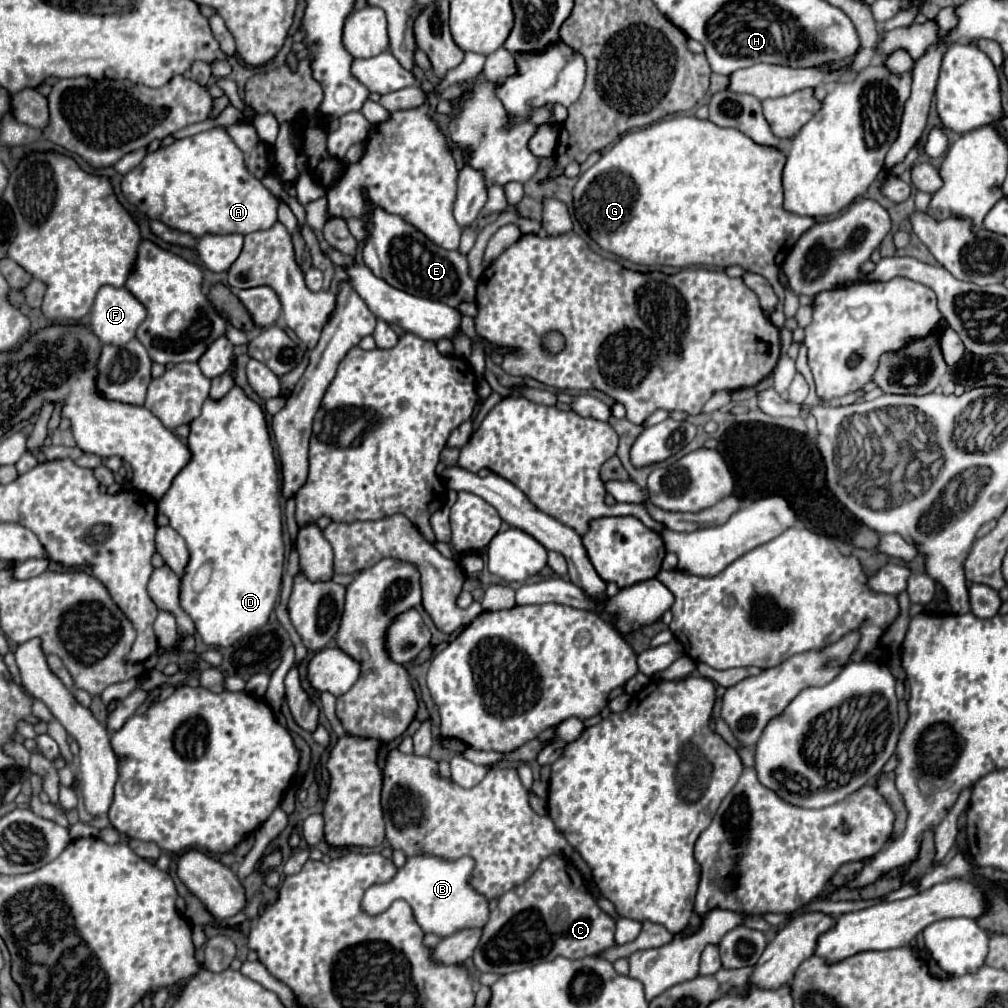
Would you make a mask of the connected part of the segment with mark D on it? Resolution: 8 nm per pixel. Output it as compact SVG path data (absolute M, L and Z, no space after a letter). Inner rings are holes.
M238 385L222 399L208 399L204 403L200 417L190 423L188 447L192 459L174 477L168 493L158 501L158 513L170 519L170 525L184 537L190 551L188 565L180 579L180 607L192 617L196 633L206 645L228 647L232 637L244 637L266 625L280 597L284 541L278 503L278 465L264 411L258 403L248 399ZM202 569L208 569L208 577L202 581L204 587L194 587L194 579L200 579L198 575Z

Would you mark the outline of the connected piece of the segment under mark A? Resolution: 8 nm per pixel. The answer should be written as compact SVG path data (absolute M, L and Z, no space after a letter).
M214 127L202 131L198 135L178 139L174 145L148 153L138 167L128 171L122 179L122 195L150 219L162 219L168 227L178 227L178 231L186 231L194 237L206 235L206 231L214 231L214 235L228 233L254 233L260 229L268 229L276 223L278 197L274 197L262 181L254 179L242 161L242 151L234 147L234 141L226 135L222 127Z

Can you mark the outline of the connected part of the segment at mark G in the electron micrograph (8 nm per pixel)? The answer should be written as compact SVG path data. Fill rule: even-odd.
M676 115L670 119L662 119L654 125L648 125L644 129L636 129L626 133L618 143L614 143L604 155L602 159L592 165L588 171L584 171L578 177L578 183L574 185L574 213L578 223L582 225L582 229L604 249L610 251L622 259L628 259L632 263L638 265L670 265L670 267L692 267L692 265L712 265L712 267L730 267L730 265L740 265L750 273L758 273L762 277L766 277L770 281L770 285L776 289L776 295L780 299L778 303L778 311L770 317L770 321L782 329L784 323L784 313L782 313L782 299L784 299L784 291L782 285L778 283L778 273L780 267L786 259L786 255L790 253L790 249L794 247L794 243L798 241L798 237L810 229L814 225L814 221L810 217L802 217L796 213L788 213L782 207L782 169L786 163L786 155L782 151L774 151L772 147L758 147L752 139L746 139L746 135L742 135L740 131L734 129L724 129L718 127L710 121L700 121L696 117L690 115Z

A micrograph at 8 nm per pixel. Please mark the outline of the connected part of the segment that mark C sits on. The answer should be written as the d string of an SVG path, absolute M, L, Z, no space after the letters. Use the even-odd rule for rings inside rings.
M550 855L522 885L510 889L500 897L498 907L490 913L490 919L482 929L482 937L478 947L474 949L472 959L474 959L474 967L480 973L506 975L512 971L532 967L542 961L550 961L558 955L566 959L600 955L604 949L610 949L616 945L614 931L616 931L616 921L596 905L576 867L560 855Z

